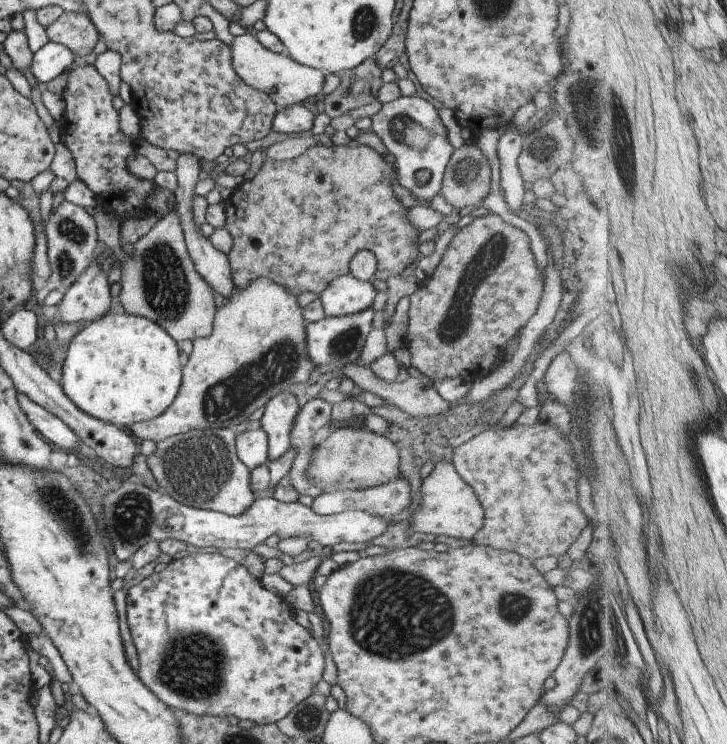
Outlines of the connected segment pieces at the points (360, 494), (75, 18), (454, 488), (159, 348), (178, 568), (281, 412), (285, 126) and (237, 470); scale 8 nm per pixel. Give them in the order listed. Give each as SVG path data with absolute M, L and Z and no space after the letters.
M399 472L397 478L373 488L320 493L314 497L310 508L321 516L359 511L381 516L383 520L389 521L391 516L408 508L411 502L409 482Z
M83 9L62 12L51 26L44 28L49 41L62 44L73 56L89 54L101 39Z
M443 460L434 464L428 476L420 484L420 500L414 513L409 516L410 527L423 534L437 534L451 538L471 539L483 524L481 504L473 490L455 472L453 462Z
M105 313L99 316L97 319L89 321L84 324L83 327L71 338L68 345L65 348L65 358L63 359L61 367L61 379L59 382L59 388L61 392L71 400L73 406L77 406L77 410L89 414L91 418L95 420L101 420L105 424L112 424L113 426L120 428L128 428L130 425L136 422L146 421L155 418L158 414L161 414L168 406L173 402L173 398L179 390L179 384L181 382L181 362L179 362L179 350L177 350L176 342L154 322L142 316L133 316L130 314L108 314Z
M197 551L183 558L172 560L161 572L153 573L127 589L125 596L125 620L138 660L136 675L143 686L146 686L173 712L182 711L187 714L197 714L197 716L219 716L225 719L233 716L233 718L249 720L257 725L273 724L281 720L299 702L303 702L307 696L313 694L316 684L322 679L325 662L321 648L319 648L319 641L315 640L309 631L301 627L294 619L293 608L283 597L262 588L260 580L250 576L243 566L232 559L223 557L216 551Z
M288 390L273 396L263 407L264 412L257 425L263 429L268 438L268 460L277 460L291 448L289 434L299 407L295 396Z
M301 103L287 106L287 108L276 108L271 128L273 132L301 134L301 132L311 129L314 116L315 114Z
M229 428L192 430L166 438L155 444L153 454L149 454L146 461L147 472L152 475L160 491L185 506L237 516L255 499L249 486L250 470L237 458L234 449L234 433Z

